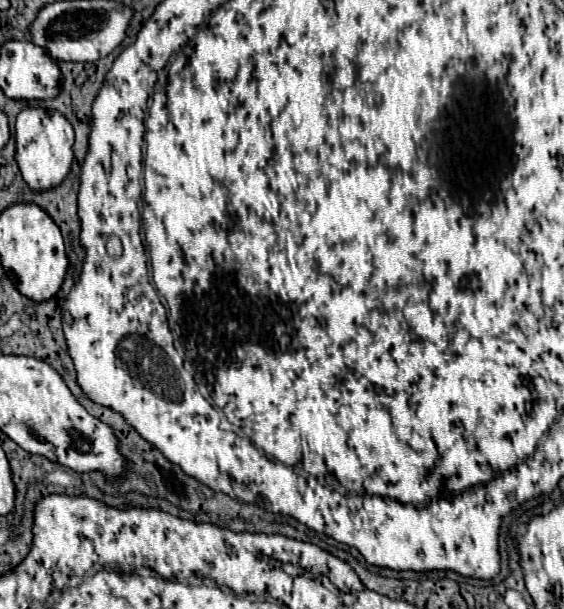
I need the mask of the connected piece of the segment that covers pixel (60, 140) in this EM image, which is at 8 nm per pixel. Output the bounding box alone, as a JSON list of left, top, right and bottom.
[16,107,74,191]

